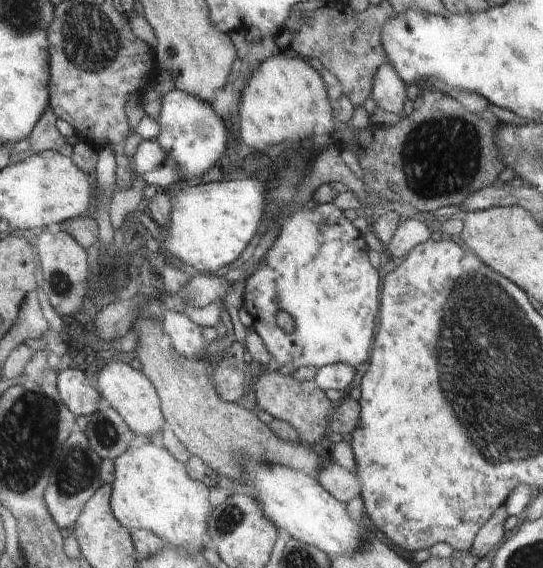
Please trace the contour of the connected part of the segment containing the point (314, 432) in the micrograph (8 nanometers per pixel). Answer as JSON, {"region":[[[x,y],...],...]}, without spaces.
{"region":[[[257,367],[257,382],[253,389],[255,391],[256,408],[271,414],[275,419],[282,420],[295,426],[299,432],[300,442],[308,446],[317,444],[327,428],[327,418],[331,410],[331,402],[327,396],[317,388],[314,381],[301,381],[293,378],[291,374],[285,375],[267,367]]]}

